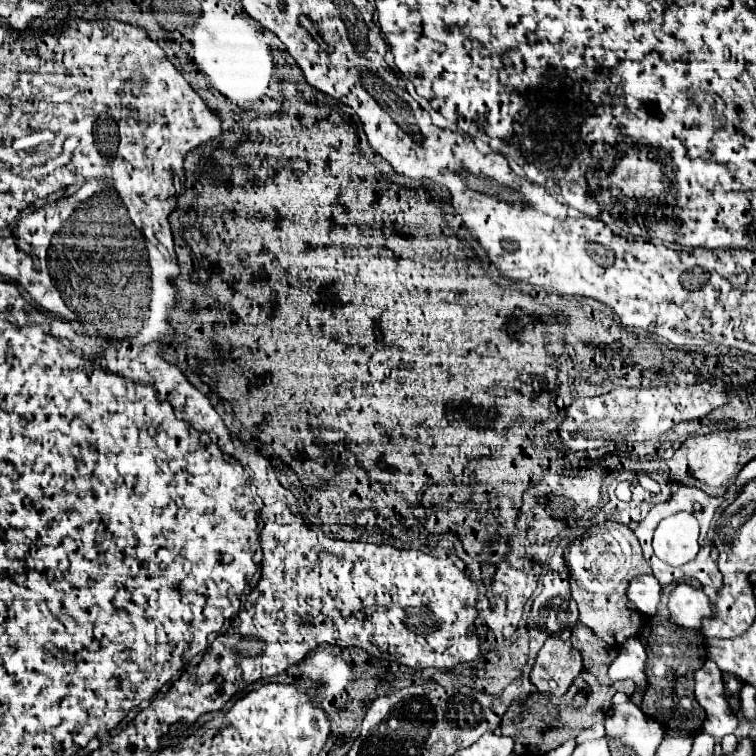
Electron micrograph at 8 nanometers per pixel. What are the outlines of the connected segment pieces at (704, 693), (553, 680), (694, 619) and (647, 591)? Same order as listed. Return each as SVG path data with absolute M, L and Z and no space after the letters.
M707 659L705 665L695 673L695 699L707 713L703 731L715 739L721 739L737 729L739 720L725 699L721 671L711 659Z
M549 637L541 647L531 671L531 683L541 693L565 695L571 683L579 677L583 665L581 655L569 641Z
M679 583L673 589L669 597L669 613L671 613L671 623L695 631L701 629L703 619L713 615L709 597L701 589L693 589L685 583Z
M641 575L629 583L627 597L641 613L653 615L659 605L659 593L661 593L659 581L653 575Z

